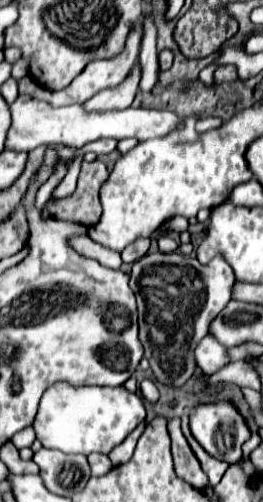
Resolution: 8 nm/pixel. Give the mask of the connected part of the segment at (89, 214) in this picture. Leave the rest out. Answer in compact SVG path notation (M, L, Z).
M99 158L93 162L83 162L77 190L69 198L51 202L49 212L59 220L69 218L85 226L93 226L95 222L99 222L99 216L101 216L99 188L107 178L109 178L109 172Z

